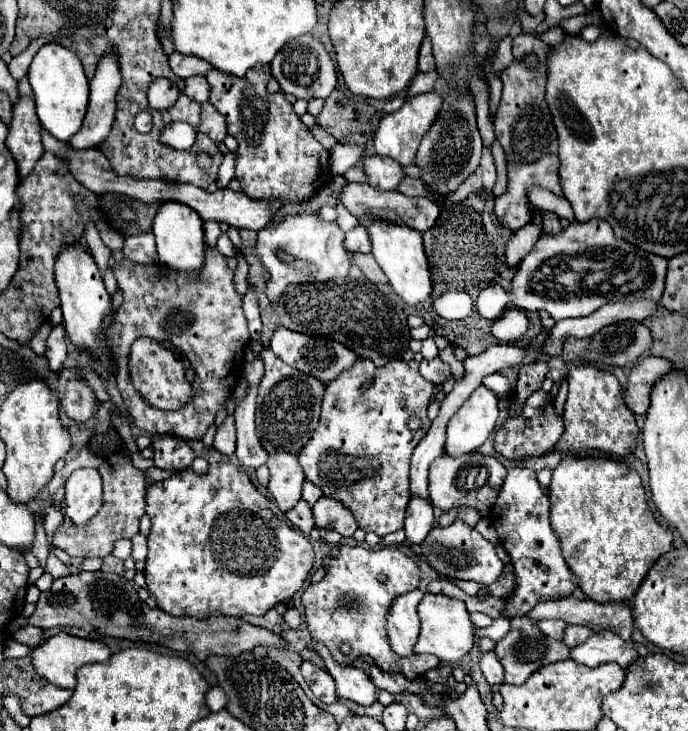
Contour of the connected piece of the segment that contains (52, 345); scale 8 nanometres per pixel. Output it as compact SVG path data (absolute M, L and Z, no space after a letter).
M55 326L47 338L47 352L45 352L49 366L53 372L59 372L65 356L67 356L67 344L65 344L65 328L63 326Z

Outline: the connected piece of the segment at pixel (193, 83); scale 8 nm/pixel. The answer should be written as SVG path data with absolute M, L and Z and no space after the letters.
M193 76L185 80L185 94L197 102L205 102L209 100L209 84L205 80L205 76Z

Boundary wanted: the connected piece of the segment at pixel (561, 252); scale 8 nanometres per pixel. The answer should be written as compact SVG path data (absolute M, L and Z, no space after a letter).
M571 220L559 234L549 236L541 230L537 244L519 264L511 284L509 300L529 312L545 310L553 320L581 318L593 314L609 302L651 298L661 300L665 286L667 260L657 254L641 252L625 240L617 240L605 220Z

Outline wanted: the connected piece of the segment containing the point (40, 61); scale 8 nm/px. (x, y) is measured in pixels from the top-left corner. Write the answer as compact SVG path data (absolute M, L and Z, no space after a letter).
M57 42L43 44L29 66L27 78L35 94L37 116L43 128L57 140L67 142L75 132L79 132L89 100L89 84L79 58L73 52L69 52L69 48L63 48Z

